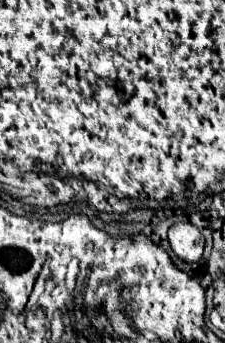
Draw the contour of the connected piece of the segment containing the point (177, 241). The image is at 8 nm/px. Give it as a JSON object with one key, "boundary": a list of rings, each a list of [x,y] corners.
{"boundary":[[[189,222],[173,224],[169,228],[171,250],[185,262],[199,262],[205,246],[205,236],[201,230]]]}

